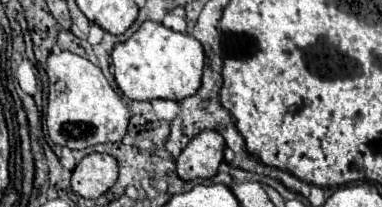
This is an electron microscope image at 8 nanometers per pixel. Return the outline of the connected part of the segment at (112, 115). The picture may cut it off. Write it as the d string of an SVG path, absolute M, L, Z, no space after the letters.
M60 52L48 56L48 110L46 110L46 128L52 142L68 146L70 150L88 148L100 142L120 142L126 134L130 108L126 100L114 92L106 76L90 60L72 54Z

